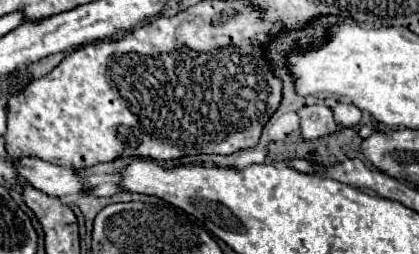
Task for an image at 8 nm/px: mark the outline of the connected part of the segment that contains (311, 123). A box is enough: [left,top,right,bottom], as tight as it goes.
[298,105,336,141]

